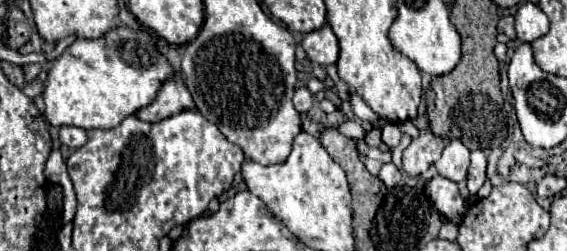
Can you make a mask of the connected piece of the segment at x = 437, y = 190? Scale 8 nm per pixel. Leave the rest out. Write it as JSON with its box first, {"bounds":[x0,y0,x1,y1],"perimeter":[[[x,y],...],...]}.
{"bounds":[426,175,466,223],"perimeter":[[[434,175],[428,181],[426,191],[442,217],[448,217],[454,223],[460,223],[462,213],[466,211],[466,205],[456,183],[452,183],[450,179],[444,179],[442,175]]]}

